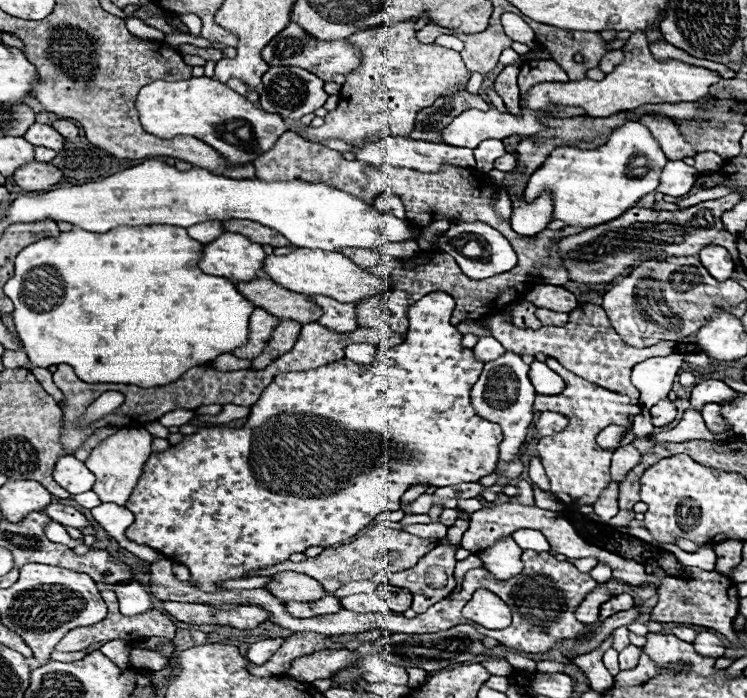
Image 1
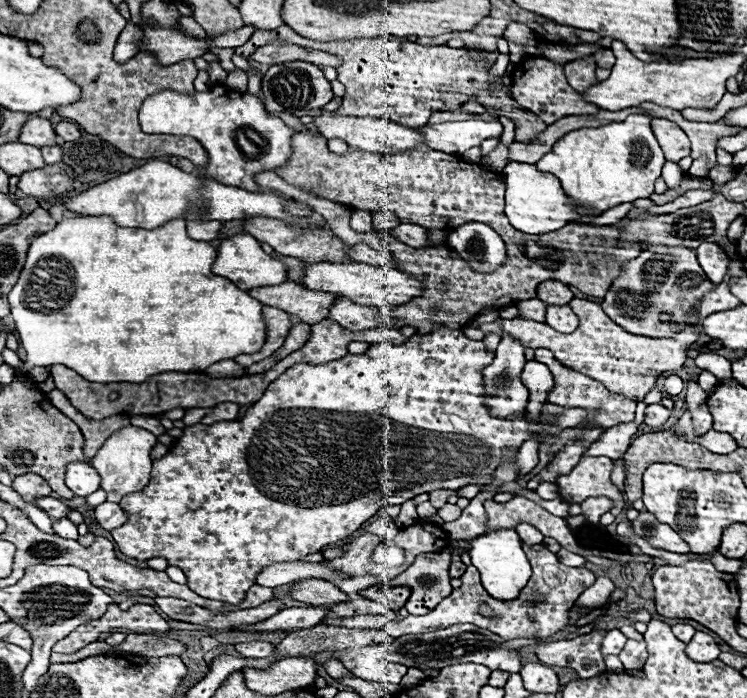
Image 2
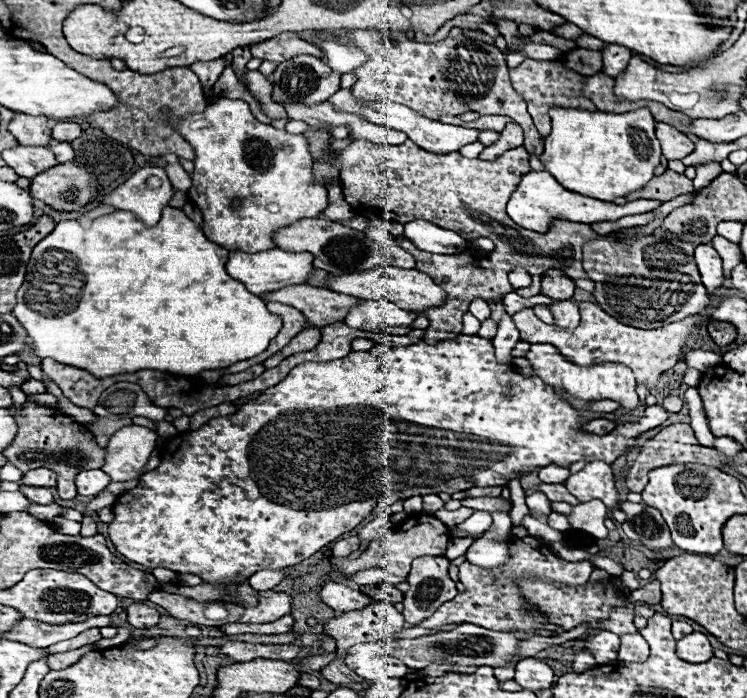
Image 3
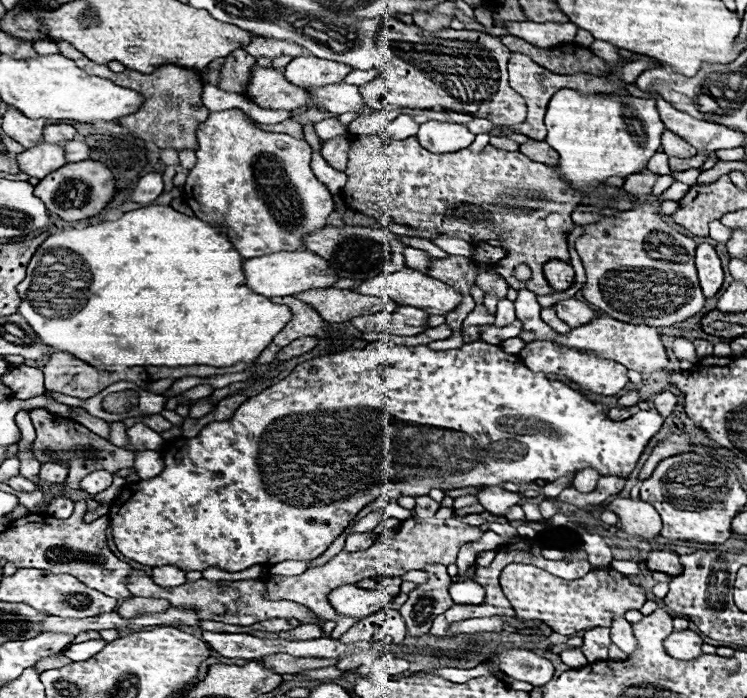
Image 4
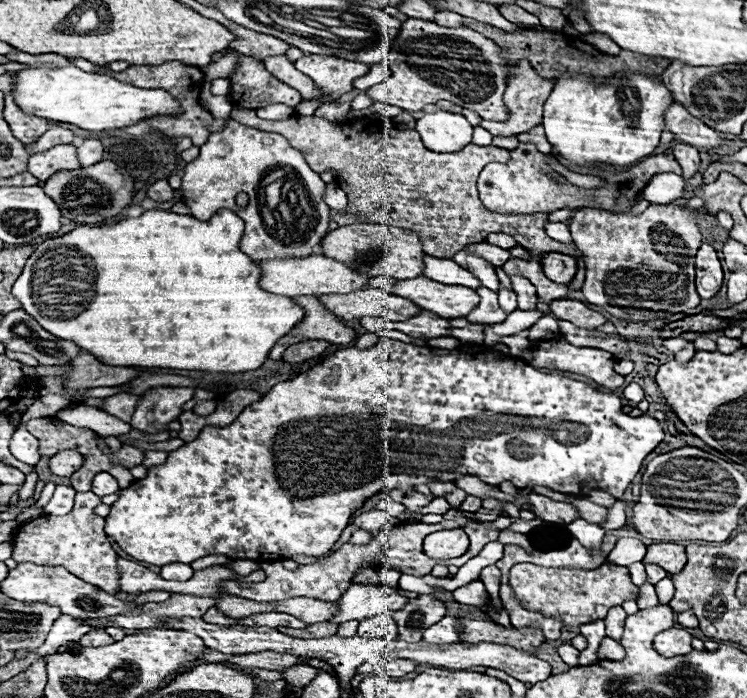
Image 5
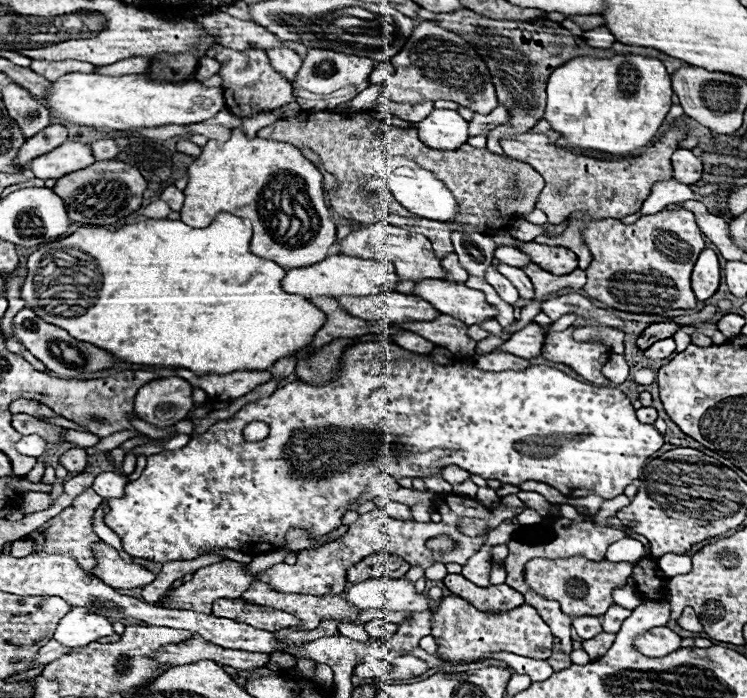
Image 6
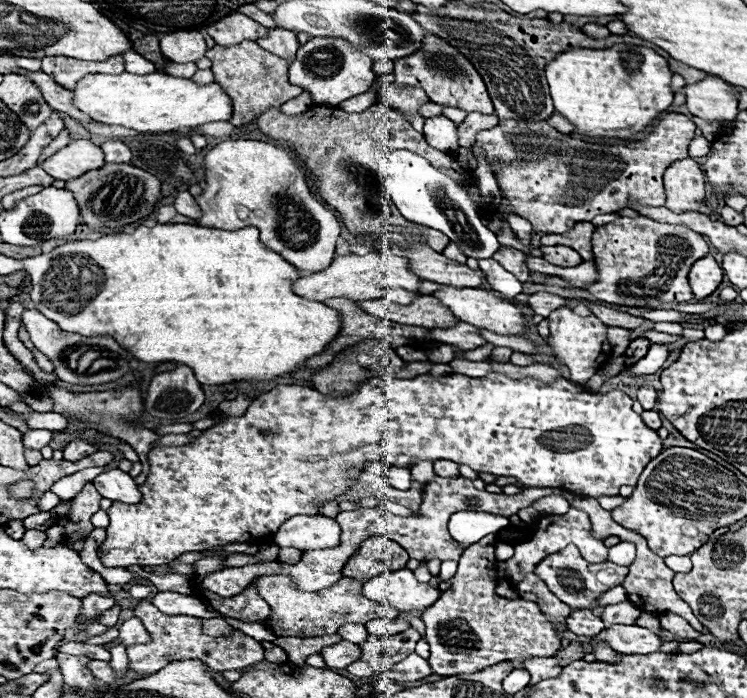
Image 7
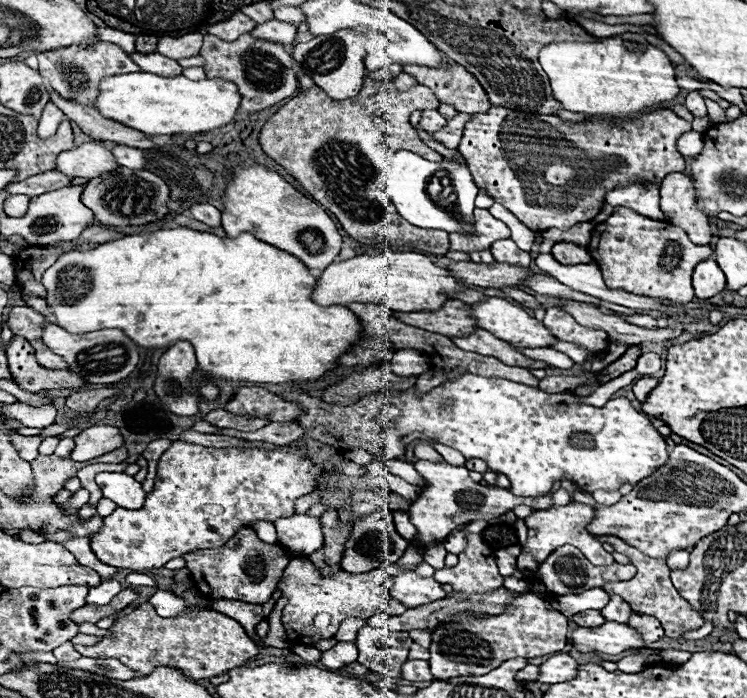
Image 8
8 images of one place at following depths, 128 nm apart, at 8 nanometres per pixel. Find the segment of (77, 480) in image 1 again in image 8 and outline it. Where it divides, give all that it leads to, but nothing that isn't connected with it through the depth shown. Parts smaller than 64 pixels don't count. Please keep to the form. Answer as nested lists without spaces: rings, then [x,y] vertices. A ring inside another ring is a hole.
[[[100,472],[96,474],[96,484],[102,488],[102,496],[116,502],[122,508],[136,510],[144,506],[146,492],[140,482],[124,472]]]

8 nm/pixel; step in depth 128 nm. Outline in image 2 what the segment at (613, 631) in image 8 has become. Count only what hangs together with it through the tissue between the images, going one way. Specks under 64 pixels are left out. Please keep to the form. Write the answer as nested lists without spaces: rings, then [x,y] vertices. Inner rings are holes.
[[[696,632],[686,646],[686,654],[690,654],[690,658],[694,658],[696,662],[712,662],[720,656],[720,648],[712,636],[704,632]]]

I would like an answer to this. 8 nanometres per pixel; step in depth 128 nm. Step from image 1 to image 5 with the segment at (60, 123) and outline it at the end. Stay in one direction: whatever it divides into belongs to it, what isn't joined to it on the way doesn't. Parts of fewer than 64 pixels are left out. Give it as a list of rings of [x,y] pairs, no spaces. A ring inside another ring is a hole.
[[[50,126],[48,132],[44,132],[34,144],[28,146],[30,154],[34,150],[48,150],[50,146],[56,146],[58,142],[72,142],[74,140],[74,134],[72,130],[66,130],[66,128],[60,128],[60,126]]]

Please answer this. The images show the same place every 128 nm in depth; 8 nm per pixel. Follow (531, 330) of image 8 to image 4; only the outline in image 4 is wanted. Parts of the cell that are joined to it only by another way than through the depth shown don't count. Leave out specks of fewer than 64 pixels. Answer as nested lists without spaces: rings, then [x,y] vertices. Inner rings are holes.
[[[404,268],[404,270],[398,270],[398,272],[384,272],[384,274],[378,274],[374,278],[368,278],[362,284],[358,284],[356,288],[352,288],[352,292],[366,294],[366,296],[376,296],[376,298],[388,296],[398,304],[418,306],[420,310],[426,310],[428,314],[446,314],[446,312],[454,310],[454,306],[458,306],[458,302],[462,300],[462,294],[458,294],[458,290],[454,290],[454,288],[446,286],[444,282],[440,282],[436,278],[430,278],[430,276],[426,276],[418,270],[412,270],[412,268]]]

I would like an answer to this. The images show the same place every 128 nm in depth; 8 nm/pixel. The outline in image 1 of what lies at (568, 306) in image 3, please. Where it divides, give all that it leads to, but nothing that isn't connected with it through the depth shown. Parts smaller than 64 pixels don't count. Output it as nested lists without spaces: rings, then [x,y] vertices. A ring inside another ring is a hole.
[[[538,308],[534,314],[544,326],[564,326],[568,322],[568,314],[558,314],[558,312],[552,312],[552,310]]]

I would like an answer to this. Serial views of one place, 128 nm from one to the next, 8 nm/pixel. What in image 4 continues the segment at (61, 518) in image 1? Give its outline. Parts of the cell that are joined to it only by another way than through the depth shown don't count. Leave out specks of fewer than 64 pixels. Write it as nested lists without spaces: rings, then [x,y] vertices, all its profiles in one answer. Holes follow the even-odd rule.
[[[14,476],[6,484],[12,486],[16,492],[34,492],[34,490],[38,490],[38,486],[34,482],[30,482],[28,478],[24,478],[24,476]]]

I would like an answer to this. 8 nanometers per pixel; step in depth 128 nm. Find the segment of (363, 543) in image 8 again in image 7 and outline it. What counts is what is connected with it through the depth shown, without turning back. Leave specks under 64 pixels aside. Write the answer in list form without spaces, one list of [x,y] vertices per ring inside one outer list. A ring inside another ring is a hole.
[[[368,538],[354,558],[350,558],[342,570],[344,576],[354,580],[370,580],[388,570],[402,570],[408,564],[408,554],[390,538]]]

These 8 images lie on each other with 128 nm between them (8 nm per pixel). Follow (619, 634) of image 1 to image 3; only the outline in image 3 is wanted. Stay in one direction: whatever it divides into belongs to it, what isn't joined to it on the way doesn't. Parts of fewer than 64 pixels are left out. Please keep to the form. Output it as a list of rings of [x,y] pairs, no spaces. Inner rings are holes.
[[[602,630],[594,636],[588,636],[584,646],[594,654],[598,664],[616,662],[618,660],[618,650],[620,650],[620,636],[614,634],[614,632]]]

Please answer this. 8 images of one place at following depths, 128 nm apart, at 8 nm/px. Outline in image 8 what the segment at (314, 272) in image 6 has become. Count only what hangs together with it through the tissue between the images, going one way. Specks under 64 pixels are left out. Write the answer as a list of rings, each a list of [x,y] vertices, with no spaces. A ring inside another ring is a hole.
[[[386,250],[378,256],[360,254],[348,260],[330,264],[318,278],[312,288],[312,300],[316,304],[382,304],[392,310],[434,310],[448,300],[444,290],[456,290],[460,282],[446,274],[444,268],[436,266],[428,256],[416,252],[392,252]]]

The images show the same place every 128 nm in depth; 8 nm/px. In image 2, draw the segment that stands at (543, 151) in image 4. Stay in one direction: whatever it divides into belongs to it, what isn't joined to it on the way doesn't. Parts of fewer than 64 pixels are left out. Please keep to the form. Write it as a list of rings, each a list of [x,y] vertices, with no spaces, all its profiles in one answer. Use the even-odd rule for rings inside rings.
[[[286,24],[274,32],[254,32],[244,46],[236,48],[238,56],[248,58],[258,46],[282,38],[286,42],[294,42],[306,48],[326,50],[342,58],[342,66],[338,68],[338,80],[346,86],[344,102],[336,110],[338,116],[370,116],[370,118],[388,118],[406,128],[420,128],[426,124],[426,118],[434,110],[450,110],[462,106],[468,98],[476,98],[488,112],[496,112],[498,116],[508,116],[518,126],[518,142],[532,142],[546,130],[546,124],[532,114],[530,110],[520,108],[516,100],[506,96],[504,86],[510,82],[500,78],[494,88],[488,88],[488,62],[474,52],[466,52],[462,48],[448,46],[420,46],[400,36],[378,36],[378,38],[352,38],[352,40],[334,40],[334,42],[318,42],[308,40],[290,30]]]

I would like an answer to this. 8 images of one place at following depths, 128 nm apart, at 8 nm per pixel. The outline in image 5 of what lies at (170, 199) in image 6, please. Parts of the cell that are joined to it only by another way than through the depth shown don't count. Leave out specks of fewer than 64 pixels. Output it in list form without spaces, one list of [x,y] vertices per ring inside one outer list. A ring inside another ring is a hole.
[[[156,180],[156,182],[148,188],[146,194],[148,194],[152,200],[156,200],[156,202],[166,202],[166,200],[170,200],[170,198],[174,196],[168,180]]]

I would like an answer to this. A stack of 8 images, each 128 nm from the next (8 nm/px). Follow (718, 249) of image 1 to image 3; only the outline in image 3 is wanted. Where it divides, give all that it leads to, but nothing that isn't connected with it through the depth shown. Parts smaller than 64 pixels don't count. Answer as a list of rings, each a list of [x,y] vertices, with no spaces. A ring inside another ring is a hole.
[[[702,244],[696,248],[694,258],[696,258],[702,282],[708,288],[708,292],[714,292],[716,288],[720,288],[720,284],[722,284],[722,258],[718,256],[718,252],[712,246]]]

